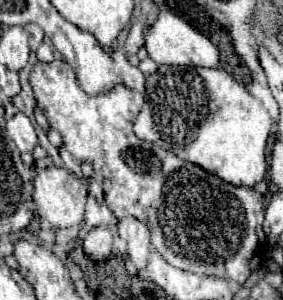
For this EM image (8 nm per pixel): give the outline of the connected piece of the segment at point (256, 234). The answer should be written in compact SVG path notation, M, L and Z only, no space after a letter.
M54 60L52 64L38 62L30 74L30 84L38 106L48 118L50 128L60 132L62 142L66 144L64 148L78 162L92 164L94 180L102 186L106 204L112 214L118 220L132 216L146 222L152 244L166 262L186 272L232 278L240 284L250 276L252 270L260 268L260 264L266 260L266 236L262 230L264 196L248 186L232 186L218 176L208 174L200 166L180 160L178 156L156 144L138 140L132 132L134 118L144 104L144 96L138 90L118 86L118 90L112 90L110 94L88 96L76 84L74 70L70 70L70 66L62 60Z

